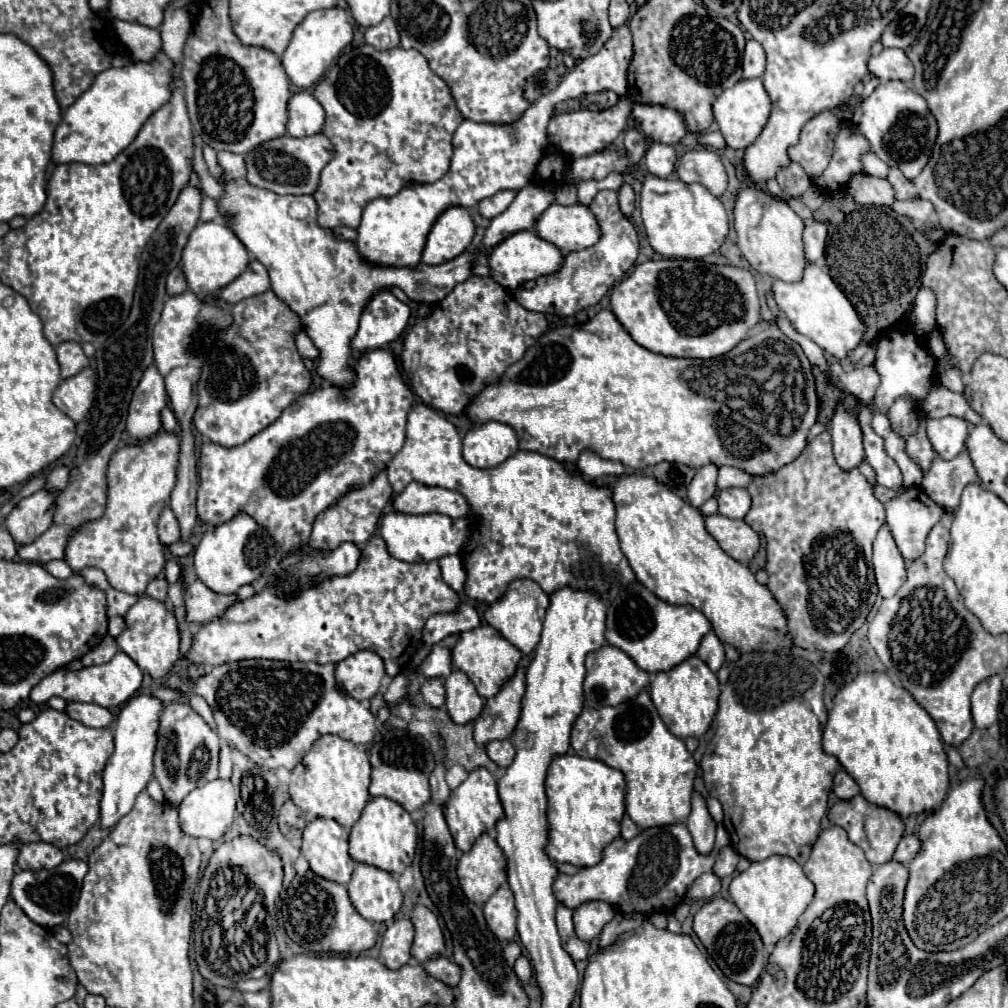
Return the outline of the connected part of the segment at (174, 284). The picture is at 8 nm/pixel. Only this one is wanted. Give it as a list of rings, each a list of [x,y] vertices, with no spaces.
[[[176,266],[170,274],[168,274],[168,294],[182,294],[186,290],[186,278],[184,278],[184,272],[180,266]]]

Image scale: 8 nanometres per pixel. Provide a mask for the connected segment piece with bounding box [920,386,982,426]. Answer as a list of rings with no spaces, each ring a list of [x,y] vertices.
[[[934,386],[930,396],[922,402],[922,414],[926,418],[944,418],[944,416],[958,416],[964,418],[968,424],[976,426],[982,422],[982,416],[976,414],[962,394],[950,392],[944,386]]]

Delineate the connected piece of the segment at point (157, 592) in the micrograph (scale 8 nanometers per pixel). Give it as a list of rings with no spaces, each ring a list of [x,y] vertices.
[[[160,576],[160,578],[154,578],[154,580],[148,584],[146,594],[148,594],[150,598],[156,598],[158,602],[164,602],[166,596],[168,596],[168,582],[166,582],[162,576]]]

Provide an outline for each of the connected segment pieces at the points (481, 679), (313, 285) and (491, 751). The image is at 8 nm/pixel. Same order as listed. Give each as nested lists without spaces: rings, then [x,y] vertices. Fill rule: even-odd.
[[[480,624],[474,630],[462,632],[452,648],[452,666],[468,674],[478,694],[484,698],[492,698],[502,688],[502,684],[516,672],[520,658],[522,658],[520,650],[514,648],[496,628],[488,624]]]
[[[218,152],[218,164],[222,168],[220,186],[224,194],[218,198],[218,212],[248,252],[266,266],[274,294],[298,314],[304,332],[318,348],[318,376],[328,384],[348,390],[356,382],[354,356],[350,342],[358,330],[360,314],[372,294],[384,288],[398,286],[406,296],[418,304],[436,304],[452,288],[472,276],[472,266],[478,258],[476,252],[462,252],[454,260],[438,266],[418,264],[416,268],[394,268],[370,264],[364,260],[352,240],[338,238],[332,230],[322,228],[316,222],[316,200],[312,196],[280,196],[270,190],[252,186],[246,180],[244,156],[232,152]],[[300,202],[308,208],[306,218],[292,214],[292,204]]]
[[[494,740],[486,744],[486,754],[492,762],[496,762],[502,768],[508,768],[514,760],[514,746],[508,740]]]

